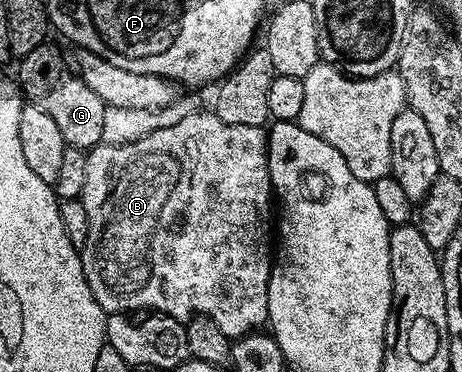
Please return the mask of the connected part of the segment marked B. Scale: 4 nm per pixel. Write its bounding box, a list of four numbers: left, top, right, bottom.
[80,112,272,340]

